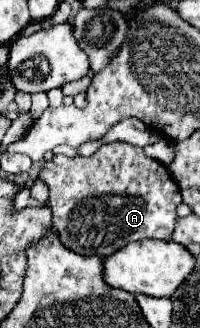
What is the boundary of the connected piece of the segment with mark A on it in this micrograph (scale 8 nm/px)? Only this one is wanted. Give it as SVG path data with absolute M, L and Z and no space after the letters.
M111 142L97 150L97 154L83 158L83 156L63 156L57 154L49 160L41 174L41 180L49 186L49 206L53 210L53 228L57 230L65 248L81 254L81 256L99 256L107 258L115 254L129 242L155 238L155 240L169 240L175 230L175 208L183 202L179 186L171 180L171 174L165 164L147 158L139 146L131 146L127 142Z

